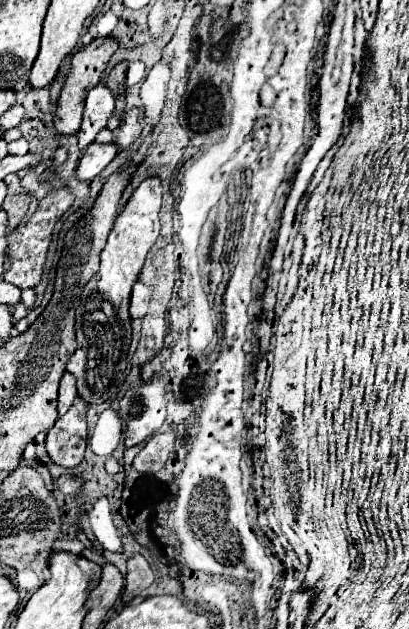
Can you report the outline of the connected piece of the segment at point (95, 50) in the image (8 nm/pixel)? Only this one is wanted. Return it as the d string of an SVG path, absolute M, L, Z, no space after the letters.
M100 37L100 39L94 39L90 45L86 45L84 49L74 53L72 71L70 71L70 75L68 75L64 87L62 87L62 93L58 97L58 109L56 109L56 115L54 115L54 127L56 127L58 133L62 133L62 135L76 135L78 133L86 95L92 87L96 87L100 83L100 75L108 67L108 61L110 61L110 57L114 55L116 49L118 49L118 41L114 37Z

